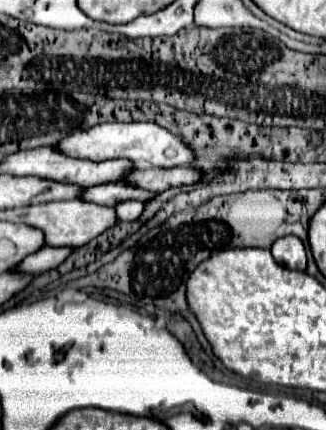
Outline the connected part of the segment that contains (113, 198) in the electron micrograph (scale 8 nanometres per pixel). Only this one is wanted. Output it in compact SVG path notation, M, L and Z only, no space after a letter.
M97 184L97 186L89 186L81 190L81 200L85 202L95 202L101 206L115 206L119 204L119 200L149 200L155 194L147 192L147 190L139 190L139 188L131 188L125 184Z

